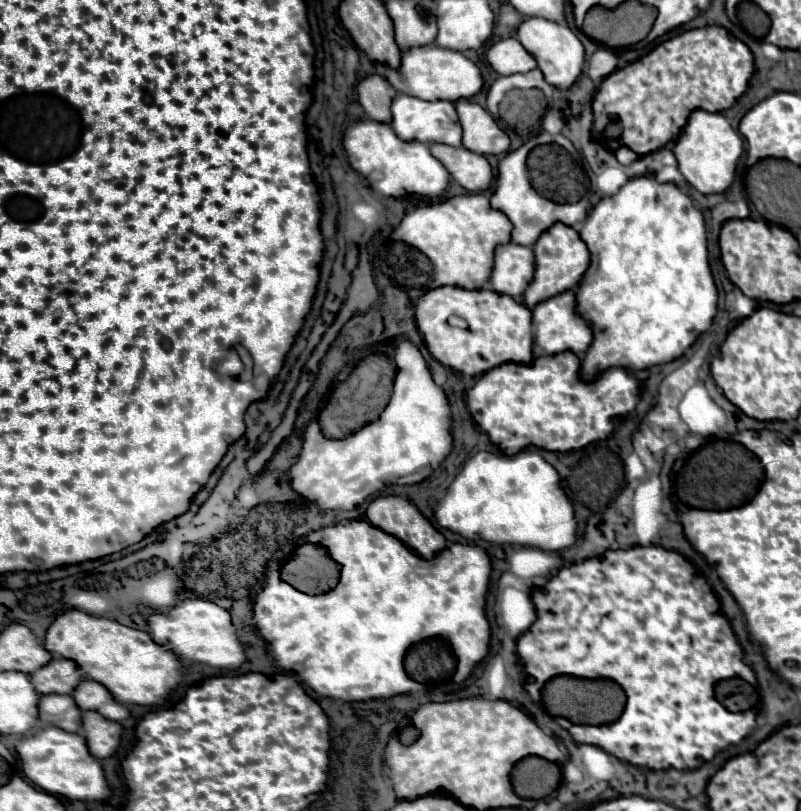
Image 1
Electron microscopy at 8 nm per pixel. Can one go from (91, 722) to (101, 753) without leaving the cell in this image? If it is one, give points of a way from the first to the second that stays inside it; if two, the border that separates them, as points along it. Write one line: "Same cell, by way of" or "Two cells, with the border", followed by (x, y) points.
Same cell, by way of (93, 738)

